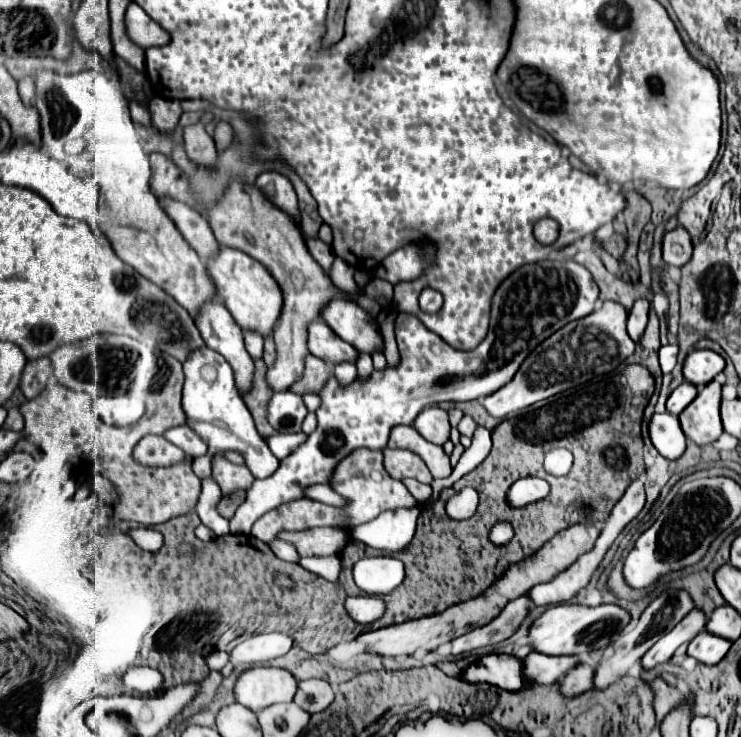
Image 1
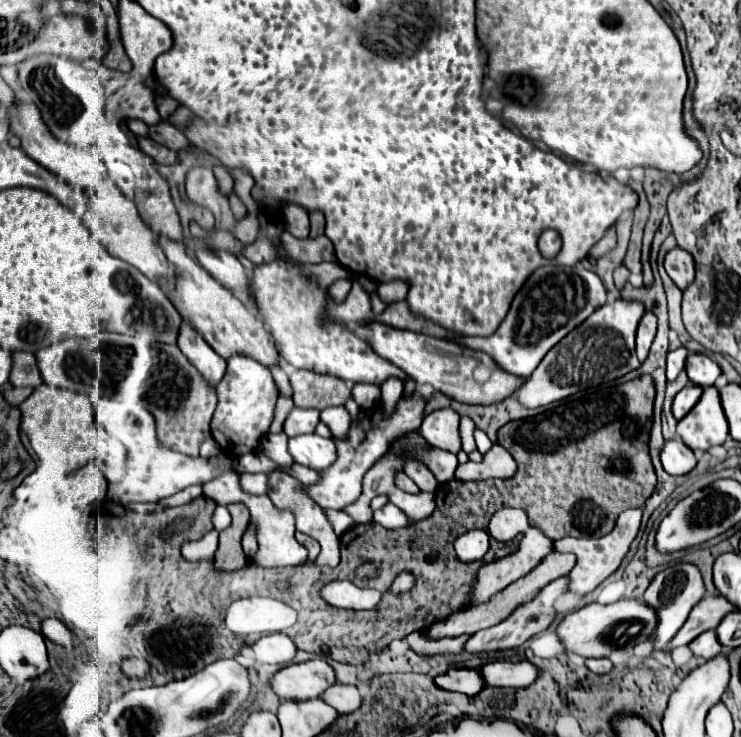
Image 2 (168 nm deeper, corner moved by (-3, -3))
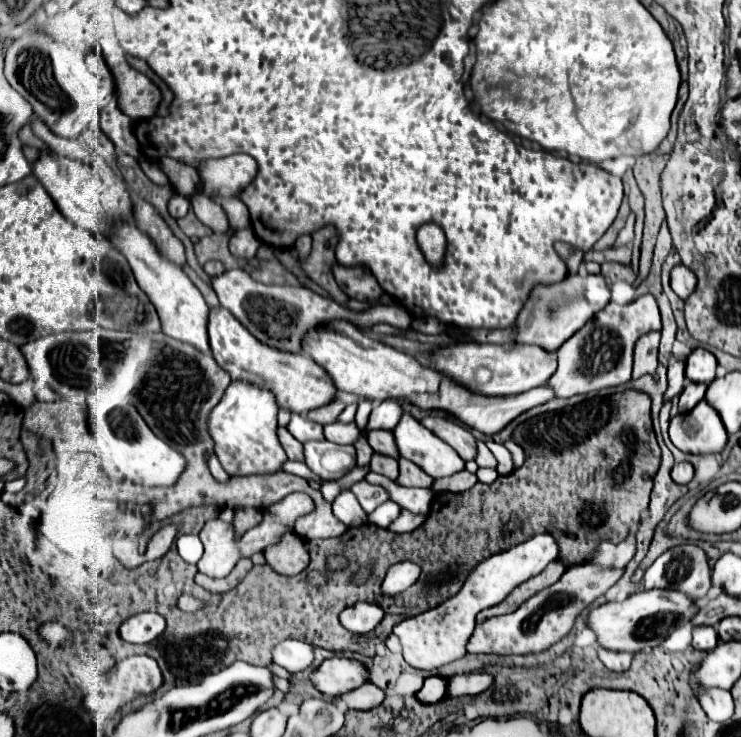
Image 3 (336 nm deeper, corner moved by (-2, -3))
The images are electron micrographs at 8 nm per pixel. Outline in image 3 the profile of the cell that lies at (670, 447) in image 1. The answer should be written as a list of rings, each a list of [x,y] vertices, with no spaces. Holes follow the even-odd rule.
[[[676,462],[670,470],[672,474],[672,480],[678,482],[678,484],[688,484],[692,480],[692,474],[694,474],[694,468],[690,462]]]

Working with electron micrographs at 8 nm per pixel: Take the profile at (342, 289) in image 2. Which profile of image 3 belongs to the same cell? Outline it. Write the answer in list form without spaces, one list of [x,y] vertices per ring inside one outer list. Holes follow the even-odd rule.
[[[230,268],[212,278],[212,288],[218,294],[218,300],[224,308],[234,312],[234,316],[264,344],[288,350],[288,352],[300,352],[300,340],[302,336],[316,326],[322,326],[334,318],[346,318],[354,322],[356,326],[372,328],[378,322],[386,322],[394,328],[406,330],[410,326],[410,314],[402,306],[376,306],[368,312],[350,312],[338,306],[334,300],[324,298],[316,294],[310,288],[304,286],[266,286],[252,280],[252,276],[242,268]]]

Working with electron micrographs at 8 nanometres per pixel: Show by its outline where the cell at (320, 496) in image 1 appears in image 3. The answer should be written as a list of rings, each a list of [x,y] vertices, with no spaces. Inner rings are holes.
[[[372,471],[366,475],[365,479],[372,484],[379,484],[382,488],[386,488],[391,500],[414,514],[424,514],[430,508],[432,488],[406,488]]]

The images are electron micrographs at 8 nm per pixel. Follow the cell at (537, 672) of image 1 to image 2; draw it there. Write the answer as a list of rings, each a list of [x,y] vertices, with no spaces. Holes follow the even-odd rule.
[[[491,662],[481,668],[485,686],[529,686],[537,678],[537,668],[529,662]]]

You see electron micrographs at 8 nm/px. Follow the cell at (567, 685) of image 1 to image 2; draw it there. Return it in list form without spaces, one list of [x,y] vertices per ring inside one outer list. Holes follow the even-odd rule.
[[[589,658],[585,660],[585,664],[595,674],[607,674],[613,670],[613,662],[609,658]]]

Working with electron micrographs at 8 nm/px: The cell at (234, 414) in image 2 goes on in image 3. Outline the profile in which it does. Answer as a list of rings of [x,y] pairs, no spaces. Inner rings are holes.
[[[242,380],[230,382],[220,404],[208,416],[208,432],[214,440],[214,452],[230,476],[266,474],[280,470],[280,464],[286,460],[286,452],[276,438],[278,410],[278,402],[274,402],[270,390]]]

